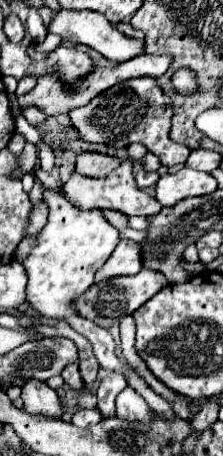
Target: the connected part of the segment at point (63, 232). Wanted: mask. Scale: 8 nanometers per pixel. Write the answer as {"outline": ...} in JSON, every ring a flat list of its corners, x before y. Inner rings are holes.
{"outline":[[41,183,41,191,43,191,43,201,49,205,49,217,47,217,47,225,45,229,39,233,37,239,37,247,23,259,23,267,27,271,29,277,29,285,27,285,27,301,45,317,59,317,65,319,77,333,85,335,91,345,93,345,93,353,99,361,99,365,103,369,109,371,117,371,121,375,125,375,127,383,143,395,143,399,147,401,147,405,151,405,151,409,163,417,165,421,175,419,175,411,171,407,171,403,167,399,163,399,161,395,157,395,147,383,145,379,127,363,121,361,115,353,115,341,109,335,107,329,95,325,89,319,83,319,79,315,75,315,75,309,69,305,75,297,79,297,83,291,89,289,89,285,95,279,97,269,109,259,109,255,113,253,113,249,119,243,119,229,115,229,105,217,101,209,91,209,91,211,83,211,77,209,75,205,71,205,71,201,63,195,63,191,57,189,49,189]]}

